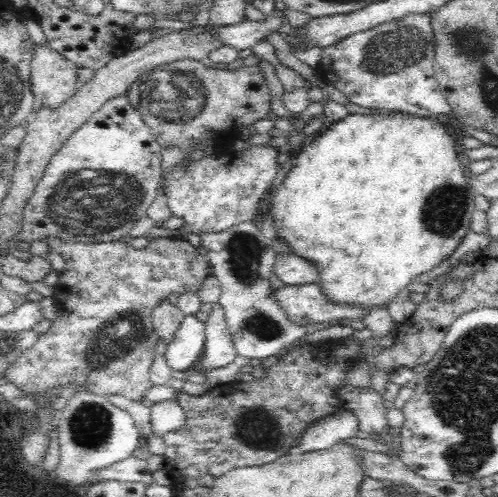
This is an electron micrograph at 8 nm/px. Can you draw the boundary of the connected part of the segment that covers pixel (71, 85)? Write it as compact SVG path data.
M34 41L30 64L30 88L34 100L58 106L78 86L76 69L72 61Z

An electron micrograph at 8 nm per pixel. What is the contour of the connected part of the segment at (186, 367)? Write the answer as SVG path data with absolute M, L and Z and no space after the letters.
M194 315L185 316L166 344L165 360L168 366L173 371L192 371L204 350L205 324Z

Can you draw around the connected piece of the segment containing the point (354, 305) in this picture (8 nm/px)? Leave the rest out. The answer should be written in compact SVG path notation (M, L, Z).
M394 112L370 115L349 113L345 118L333 122L319 136L312 137L293 157L293 167L284 177L284 182L278 186L272 198L265 198L260 219L267 218L264 213L270 214L272 228L276 232L275 238L282 238L292 250L292 255L302 258L313 268L318 268L314 285L325 296L325 302L330 306L349 306L350 310L366 310L367 313L384 310L398 294L407 291L408 284L447 261L471 230L470 218L476 209L474 194L468 188L466 170L458 158L457 144L458 141L450 131L434 117L414 117Z

